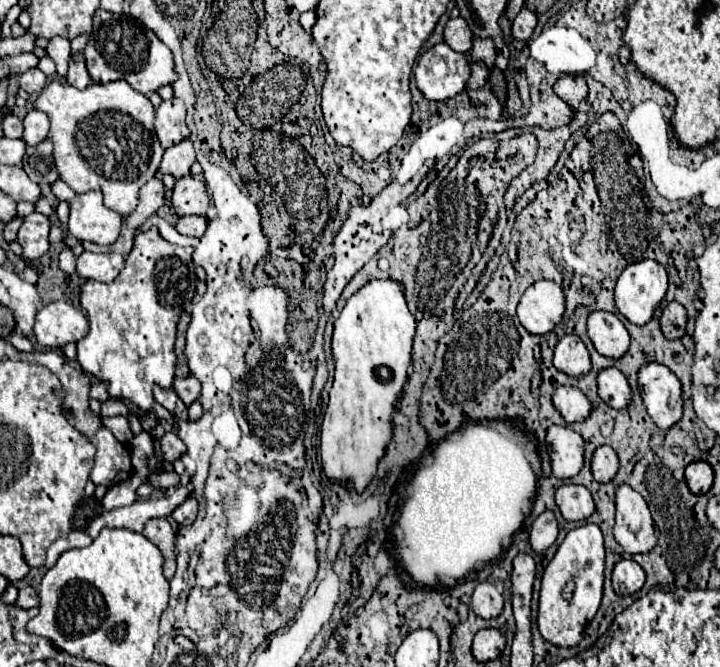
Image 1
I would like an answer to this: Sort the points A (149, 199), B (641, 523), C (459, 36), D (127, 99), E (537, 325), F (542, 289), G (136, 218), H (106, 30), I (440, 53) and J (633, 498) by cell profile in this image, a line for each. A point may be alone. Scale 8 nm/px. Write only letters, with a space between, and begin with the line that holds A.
A G
B J
C
D
E F
H
I

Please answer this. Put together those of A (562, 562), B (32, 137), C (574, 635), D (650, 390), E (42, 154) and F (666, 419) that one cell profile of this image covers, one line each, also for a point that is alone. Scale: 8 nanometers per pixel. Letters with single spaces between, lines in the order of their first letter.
A C
B
D F
E

